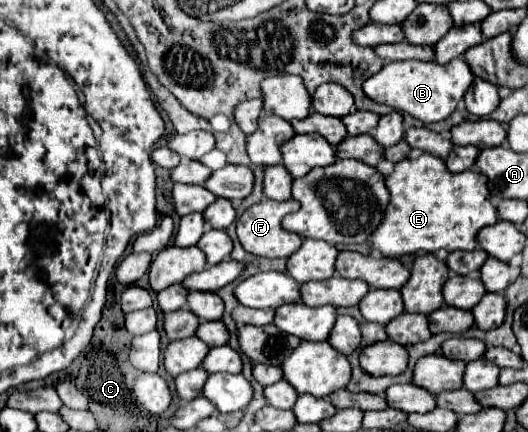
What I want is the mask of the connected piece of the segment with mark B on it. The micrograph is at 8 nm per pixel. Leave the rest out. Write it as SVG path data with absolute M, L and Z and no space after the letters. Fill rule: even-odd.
M461 57L449 61L447 65L439 65L435 61L393 61L383 65L379 73L363 83L363 93L375 103L383 103L401 113L409 113L423 123L437 123L447 119L455 111L457 103L463 99L471 83L473 73Z

